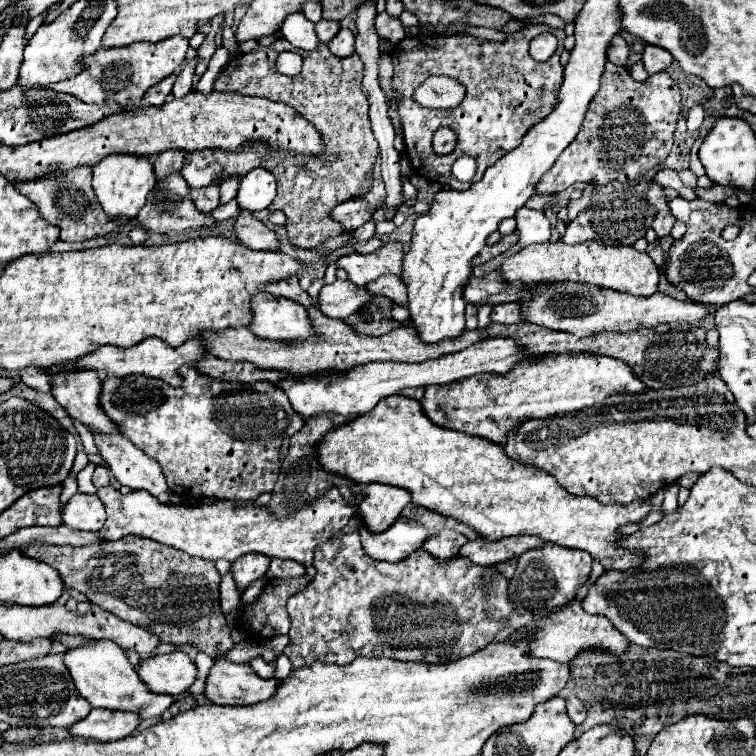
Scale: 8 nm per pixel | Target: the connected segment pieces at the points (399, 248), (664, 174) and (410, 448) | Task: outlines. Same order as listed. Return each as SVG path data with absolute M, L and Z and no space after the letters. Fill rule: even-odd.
M389 242L381 246L373 254L347 254L341 256L335 266L347 270L347 276L355 284L369 284L385 274L403 274L403 244L401 242Z
M665 168L660 170L657 175L654 177L654 181L665 188L673 188L681 192L681 197L686 200L696 199L695 192L690 187L686 187L680 180L678 173L671 169Z
M397 394L387 396L371 412L361 414L343 424L339 430L329 432L319 444L319 462L327 472L343 472L343 476L351 476L351 480L359 480L359 484L383 482L401 486L413 494L413 502L417 506L459 520L471 526L485 540L499 540L515 534L535 534L547 542L589 552L601 562L605 570L635 568L647 558L641 550L619 548L619 530L625 524L643 522L651 512L649 500L633 500L631 504L601 504L591 496L575 496L561 488L555 476L549 472L509 458L499 444L433 424L425 416L421 404L413 398Z

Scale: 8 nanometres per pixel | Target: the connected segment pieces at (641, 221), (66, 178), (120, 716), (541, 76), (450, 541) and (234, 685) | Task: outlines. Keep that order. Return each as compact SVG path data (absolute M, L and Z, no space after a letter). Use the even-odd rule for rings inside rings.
M639 182L625 190L615 190L605 196L599 196L593 200L593 204L581 212L573 222L567 224L565 234L561 236L561 242L565 244L579 244L585 240L599 240L603 244L627 244L631 246L637 238L645 234L645 230L653 228L657 236L671 234L671 228L677 220L671 216L663 188L655 182Z
M81 166L71 172L59 172L59 176L47 176L47 180L31 180L29 184L17 184L17 188L39 208L43 220L61 228L63 242L85 242L115 230L115 220L103 216L103 210L95 200L95 192L91 188L91 168L87 166Z
M93 708L89 716L77 720L69 732L75 738L113 742L127 738L137 728L137 724L139 720L135 720L131 712L107 712L103 708Z
M547 24L529 26L523 32L509 34L505 42L489 42L483 38L471 38L463 34L455 36L413 36L405 38L395 46L391 52L393 60L393 78L391 88L397 92L397 112L405 136L405 152L415 170L415 174L439 182L441 186L447 184L451 190L467 190L469 184L457 182L451 176L451 164L461 156L469 154L477 160L477 174L473 182L483 178L485 168L489 168L495 160L499 160L505 152L519 146L523 132L547 116L547 112L555 106L555 96L559 92L563 80L563 66L559 64L559 54L563 52L563 30L553 30ZM551 32L557 36L559 46L555 54L547 62L535 62L529 56L529 42L543 34ZM429 76L449 76L455 78L459 84L465 86L465 98L457 108L449 110L435 110L425 108L413 100L413 92L421 86L421 82ZM441 126L451 126L457 134L457 144L451 154L439 156L435 154L431 140L435 130Z
M441 530L439 534L431 536L427 544L423 544L423 550L427 550L437 560L449 560L455 556L455 552L467 542L467 536L455 530Z
M223 656L209 670L205 696L219 706L249 706L269 700L277 692L279 680L263 680L249 664L233 664Z

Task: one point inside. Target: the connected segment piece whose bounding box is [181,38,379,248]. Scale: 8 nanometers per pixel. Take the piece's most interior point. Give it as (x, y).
(327, 91)

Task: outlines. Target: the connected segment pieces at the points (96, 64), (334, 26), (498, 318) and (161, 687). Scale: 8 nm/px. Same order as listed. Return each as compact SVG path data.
M169 36L159 42L135 42L123 48L101 48L87 60L87 72L79 76L53 84L51 88L57 92L69 92L87 104L119 104L119 106L135 106L141 102L147 88L171 76L185 64L185 52L189 48L189 40L183 36Z
M319 20L319 22L315 24L315 32L317 32L319 40L325 42L325 44L339 32L339 28L341 28L341 24L335 22L335 20Z
M497 304L491 312L491 322L499 322L499 324L521 324L523 320L523 312L519 310L521 306L517 304Z
M181 650L153 656L151 660L141 662L137 672L151 692L171 696L187 692L197 680L197 664Z

